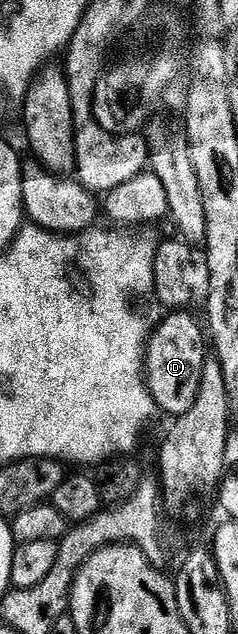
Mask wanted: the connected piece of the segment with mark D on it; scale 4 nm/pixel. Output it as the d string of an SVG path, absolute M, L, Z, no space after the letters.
M174 310L157 327L153 336L148 336L143 351L143 378L149 395L158 408L161 407L169 417L186 415L193 408L197 392L203 383L201 370L207 362L207 339L203 327L193 322L189 313Z

